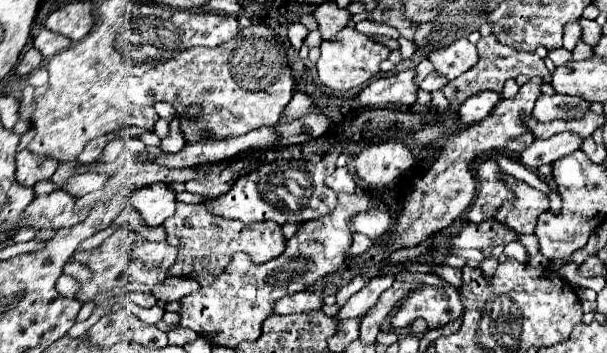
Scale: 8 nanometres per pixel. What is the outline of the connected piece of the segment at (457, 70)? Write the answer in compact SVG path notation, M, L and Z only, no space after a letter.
M462 37L452 47L430 53L428 59L432 61L436 73L444 75L446 79L456 79L458 75L462 75L464 71L472 69L478 63L478 53L476 45Z

